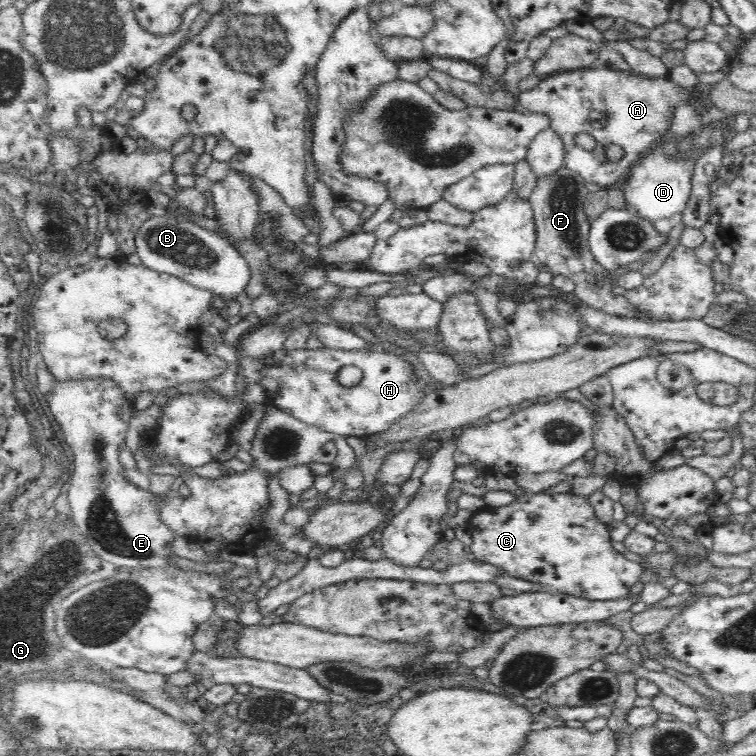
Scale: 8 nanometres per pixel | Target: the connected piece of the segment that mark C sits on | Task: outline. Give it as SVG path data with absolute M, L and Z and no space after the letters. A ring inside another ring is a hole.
M572 490L556 494L548 491L522 493L508 505L482 508L472 514L466 530L471 534L473 541L470 547L476 560L493 564L508 576L542 585L548 593L560 592L592 601L616 600L629 595L644 571L642 563L628 560L614 549L608 525L598 519L586 495L575 494Z

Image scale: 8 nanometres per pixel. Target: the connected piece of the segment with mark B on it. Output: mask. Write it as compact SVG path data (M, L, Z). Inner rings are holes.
M171 214L148 218L136 232L136 254L144 266L166 273L209 290L215 297L222 297L228 304L246 290L250 280L248 262L230 242L218 233L202 228L192 221L182 220Z

